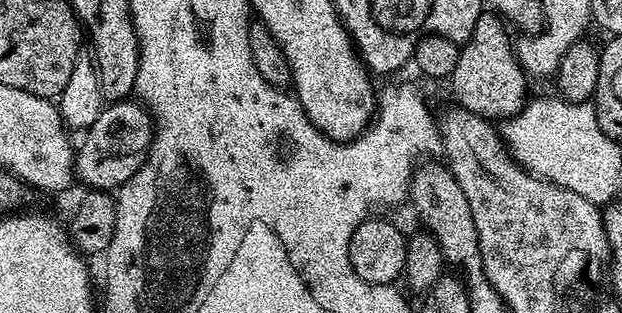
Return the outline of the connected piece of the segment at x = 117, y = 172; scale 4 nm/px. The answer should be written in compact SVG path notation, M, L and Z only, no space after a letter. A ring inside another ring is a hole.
M111 102L103 108L100 116L86 129L83 145L78 145L73 156L73 172L87 183L91 190L118 190L133 178L133 174L143 167L147 150L153 139L153 117L142 103ZM115 128L131 128L131 144L126 144L115 133Z

